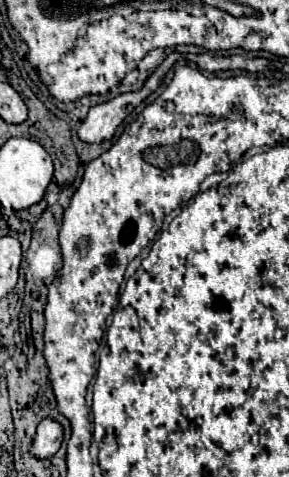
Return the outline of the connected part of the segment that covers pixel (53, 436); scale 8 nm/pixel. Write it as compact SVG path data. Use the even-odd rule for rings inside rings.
M44 418L40 424L38 424L38 430L36 430L36 436L32 440L32 446L30 446L30 454L38 460L44 460L44 458L52 458L60 444L64 440L64 432L62 432L62 426L52 420L52 418Z

